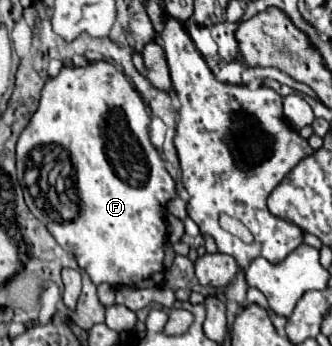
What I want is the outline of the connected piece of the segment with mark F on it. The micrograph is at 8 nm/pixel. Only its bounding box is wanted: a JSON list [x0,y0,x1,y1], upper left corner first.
[17,59,175,289]

